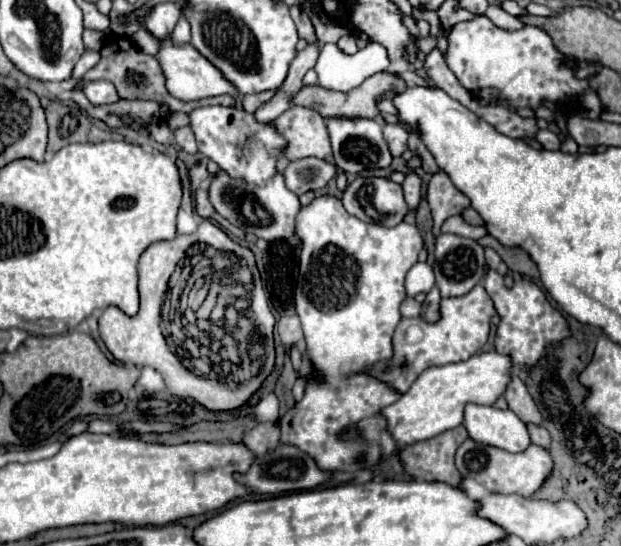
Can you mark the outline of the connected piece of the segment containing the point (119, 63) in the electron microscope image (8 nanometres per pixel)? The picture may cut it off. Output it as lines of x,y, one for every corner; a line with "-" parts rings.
108,36
106,38
106,44
114,44
114,48
122,48
122,50
112,50
108,54
104,54
104,48
100,52
100,62
88,70
88,74
84,76
84,82
96,82
96,80
108,80
116,86
118,90
118,96
120,98
128,98
128,100
154,100
158,104
166,104
170,108
170,112
192,112
194,108
200,108
200,106
234,106
234,98
230,96
218,96
218,98
208,98
208,100
200,100
200,102
182,102
182,100
176,100
174,96
170,96
166,92
166,76
162,76
162,68
158,68
158,60
154,60
152,56
140,52
138,48
132,46
130,38
124,38
124,36

